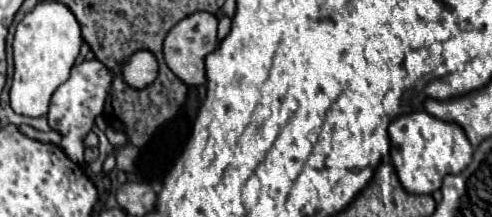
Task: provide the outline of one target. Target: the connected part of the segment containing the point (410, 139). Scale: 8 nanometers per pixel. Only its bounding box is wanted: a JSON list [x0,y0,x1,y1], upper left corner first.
[389,111,473,193]

